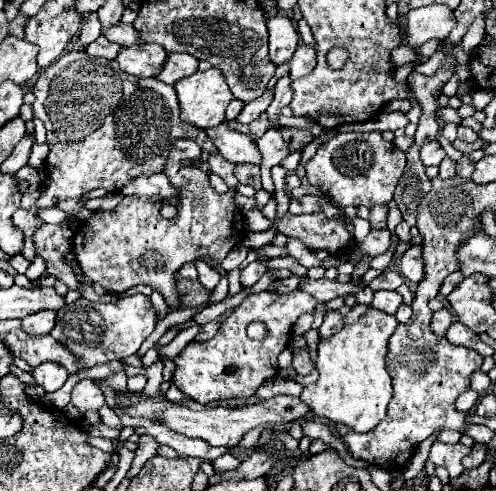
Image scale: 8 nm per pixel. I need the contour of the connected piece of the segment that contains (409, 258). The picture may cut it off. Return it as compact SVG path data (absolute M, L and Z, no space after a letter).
M410 246L402 256L402 276L414 284L420 284L424 280L422 246Z

